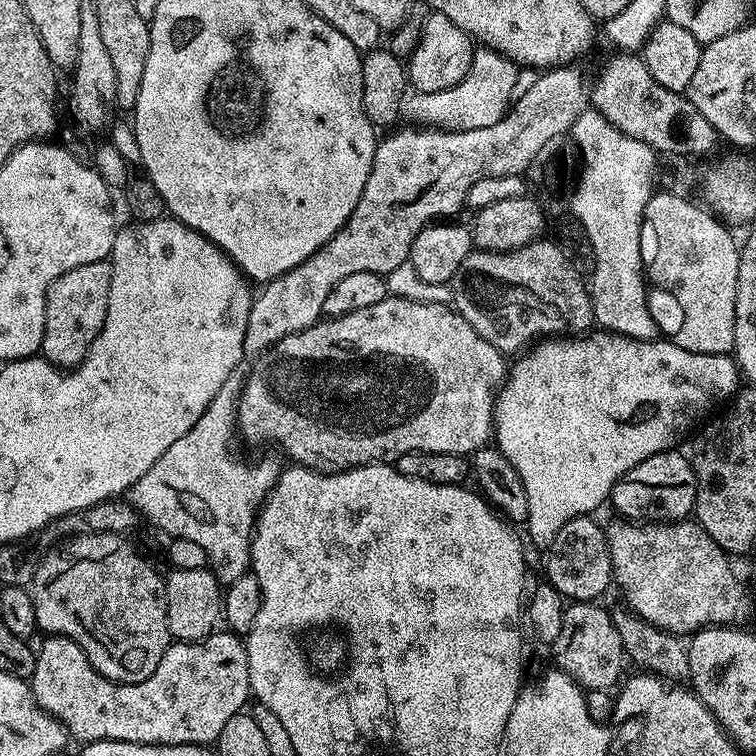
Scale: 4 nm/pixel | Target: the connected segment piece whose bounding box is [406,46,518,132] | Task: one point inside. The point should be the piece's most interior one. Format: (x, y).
(485, 95)

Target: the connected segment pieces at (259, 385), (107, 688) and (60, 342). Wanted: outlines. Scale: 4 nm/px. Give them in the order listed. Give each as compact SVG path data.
M389 295L382 302L376 303L375 306L365 306L363 310L354 310L345 316L334 316L331 318L321 318L315 324L311 324L306 330L290 334L286 338L282 338L276 344L272 345L267 352L259 357L256 369L252 373L247 373L244 382L244 391L238 401L236 410L236 422L238 425L238 432L241 437L244 436L252 444L277 444L286 455L289 456L289 461L295 462L301 468L310 468L314 472L330 473L330 472L344 472L348 468L357 468L363 464L383 464L385 462L394 462L402 454L410 454L411 452L433 452L434 454L442 454L449 452L455 456L462 456L465 458L471 457L473 452L479 448L485 447L493 439L494 436L494 417L496 415L496 393L500 391L506 379L506 360L505 353L499 352L494 346L490 346L490 342L486 342L486 338L482 338L478 334L478 330L474 330L474 326L470 326L470 322L466 322L466 318L462 318L455 307L446 304L431 304L430 302L418 302L417 300L407 300L401 296Z
M217 630L199 642L173 642L169 644L166 654L162 654L162 662L158 662L158 670L154 670L154 674L150 674L150 678L146 678L140 684L118 684L115 680L107 680L102 673L94 670L94 666L86 658L86 654L70 638L48 634L43 639L44 645L38 648L36 652L36 665L30 681L32 693L38 706L42 706L42 710L49 712L68 731L69 737L73 741L121 740L122 742L138 742L139 744L203 744L212 746L222 734L222 726L226 726L226 722L230 722L230 718L234 718L236 713L241 711L250 700L252 687L250 686L248 655L244 649L245 641L231 630Z
M108 260L78 266L56 279L46 297L46 330L40 347L43 359L61 370L71 370L82 363L106 322L111 281L112 265Z

